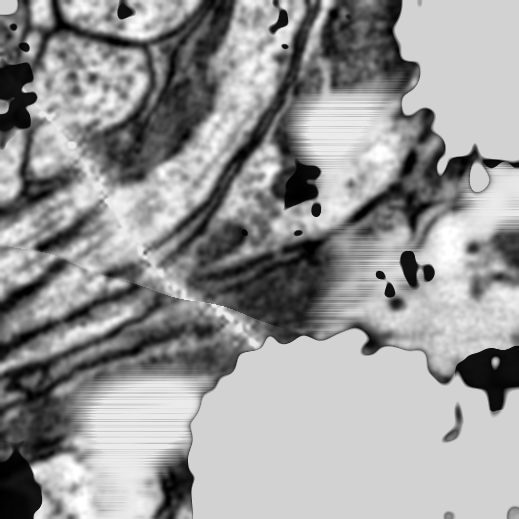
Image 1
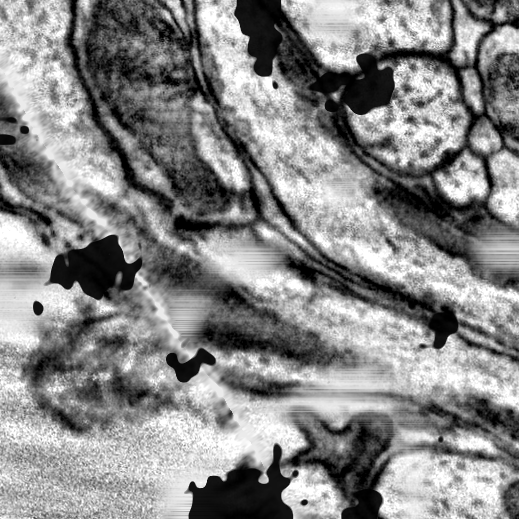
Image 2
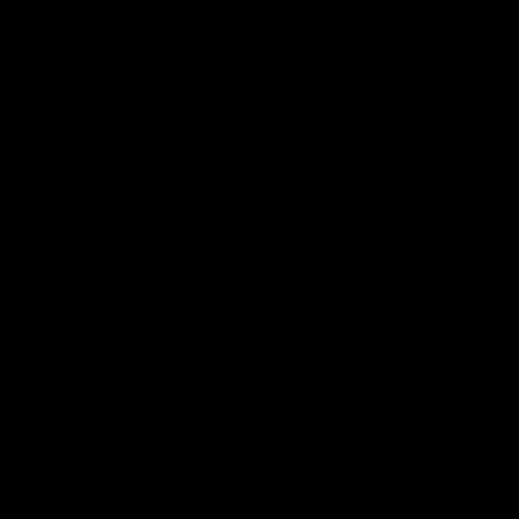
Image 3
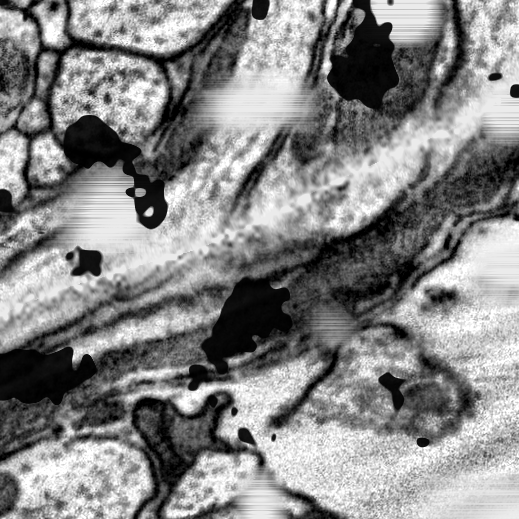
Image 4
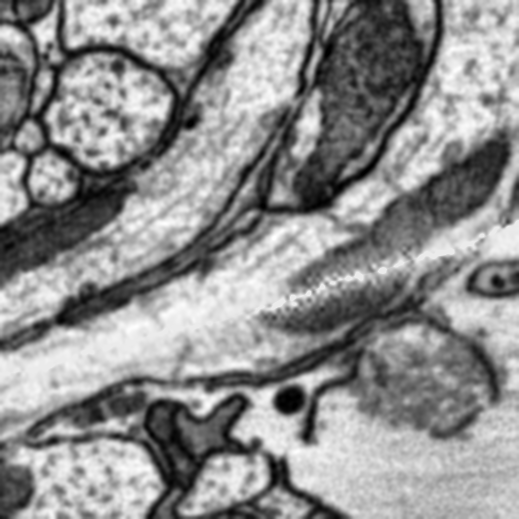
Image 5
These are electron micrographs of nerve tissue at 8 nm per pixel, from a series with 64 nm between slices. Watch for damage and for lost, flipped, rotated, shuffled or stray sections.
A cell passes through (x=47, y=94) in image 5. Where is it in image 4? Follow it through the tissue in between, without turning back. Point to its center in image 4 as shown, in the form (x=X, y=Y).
(x=48, y=64)

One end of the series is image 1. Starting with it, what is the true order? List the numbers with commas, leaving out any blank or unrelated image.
1, 4, 2, 5

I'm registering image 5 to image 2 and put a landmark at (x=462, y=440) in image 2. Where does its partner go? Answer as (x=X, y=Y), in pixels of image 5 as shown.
(x=70, y=428)

